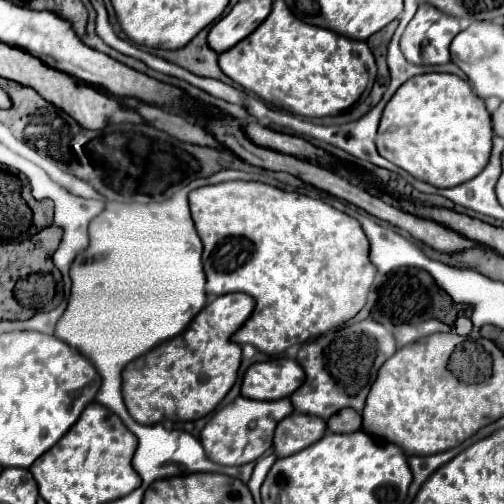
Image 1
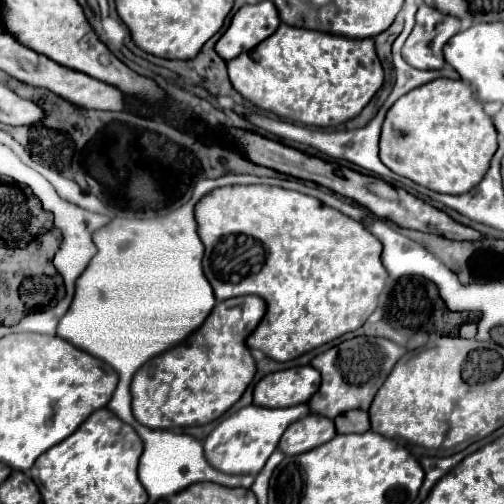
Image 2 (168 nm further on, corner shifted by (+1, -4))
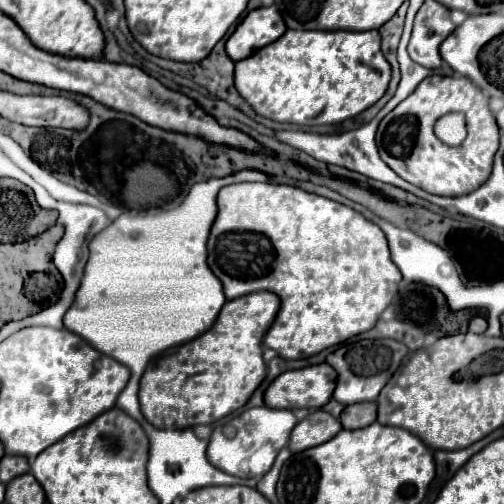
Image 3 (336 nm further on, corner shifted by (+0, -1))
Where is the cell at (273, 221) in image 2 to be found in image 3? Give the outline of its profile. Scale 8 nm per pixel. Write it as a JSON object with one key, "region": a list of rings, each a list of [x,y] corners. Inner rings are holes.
{"region":[[[272,182],[230,184],[220,190],[218,216],[208,238],[208,266],[222,282],[228,300],[258,290],[268,290],[280,296],[282,306],[264,336],[264,346],[288,360],[314,356],[374,328],[380,314],[396,296],[398,282],[402,280],[398,266],[390,260],[390,250],[380,226],[344,204]]]}

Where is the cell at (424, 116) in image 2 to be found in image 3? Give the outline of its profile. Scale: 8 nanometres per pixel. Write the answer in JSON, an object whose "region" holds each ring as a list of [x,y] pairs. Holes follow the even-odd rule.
{"region":[[[428,76],[420,82],[420,86],[406,98],[402,100],[390,114],[386,114],[378,126],[376,132],[376,146],[380,152],[380,158],[406,182],[430,192],[430,194],[438,194],[438,196],[462,196],[472,192],[474,188],[478,188],[480,184],[484,184],[484,180],[488,178],[488,174],[492,172],[492,160],[494,154],[498,150],[498,124],[488,108],[488,98],[482,94],[482,90],[478,86],[474,86],[468,78],[456,78],[456,76]],[[460,110],[466,114],[466,128],[468,128],[468,136],[466,140],[452,148],[446,146],[444,142],[440,142],[434,134],[434,122],[448,114]]]}

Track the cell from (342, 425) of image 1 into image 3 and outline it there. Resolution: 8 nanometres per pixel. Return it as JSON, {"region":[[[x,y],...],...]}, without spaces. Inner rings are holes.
{"region":[[[360,402],[360,404],[350,404],[344,408],[340,414],[340,422],[344,428],[354,430],[354,428],[364,428],[376,420],[376,402]]]}

